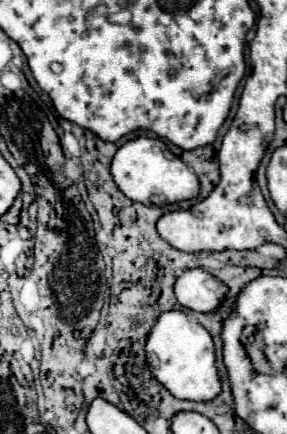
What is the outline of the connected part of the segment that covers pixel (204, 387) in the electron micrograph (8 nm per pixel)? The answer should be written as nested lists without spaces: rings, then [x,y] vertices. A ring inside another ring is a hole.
[[[181,310],[163,312],[147,334],[147,366],[151,374],[175,396],[183,400],[207,402],[221,392],[215,366],[215,346],[209,332]]]

